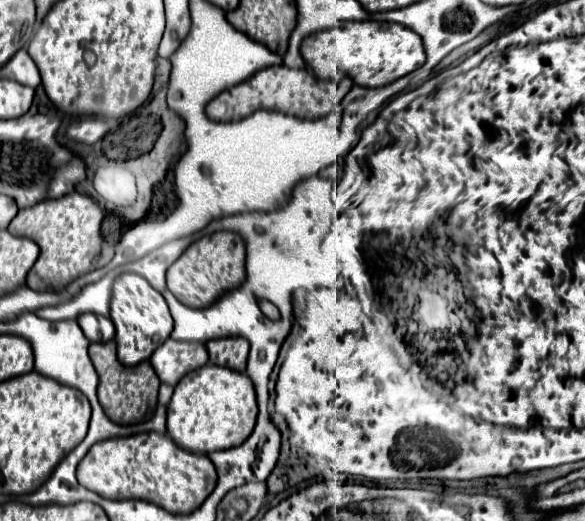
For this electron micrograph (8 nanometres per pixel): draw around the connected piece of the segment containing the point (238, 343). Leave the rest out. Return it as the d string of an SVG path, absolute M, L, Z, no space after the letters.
M224 337L224 339L212 339L206 343L206 349L210 353L210 361L214 365L222 365L228 369L244 371L246 359L248 359L248 341L244 337Z

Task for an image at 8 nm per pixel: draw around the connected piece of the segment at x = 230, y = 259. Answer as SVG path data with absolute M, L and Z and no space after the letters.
M218 231L212 235L204 235L202 239L194 241L178 261L166 273L168 289L176 295L176 299L188 307L202 309L212 305L224 291L238 287L246 279L244 269L246 247L244 239L232 231Z

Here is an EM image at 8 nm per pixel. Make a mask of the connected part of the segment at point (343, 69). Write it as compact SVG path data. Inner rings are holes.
M352 21L352 23L344 23L342 27L334 27L334 29L326 29L326 31L308 35L302 41L302 57L310 65L310 69L314 71L314 75L318 79L330 79L335 83L348 75L348 77L352 77L352 81L356 85L362 85L362 87L388 85L396 79L412 73L414 69L422 67L426 61L422 41L412 29L408 29L400 23L378 23L378 21Z

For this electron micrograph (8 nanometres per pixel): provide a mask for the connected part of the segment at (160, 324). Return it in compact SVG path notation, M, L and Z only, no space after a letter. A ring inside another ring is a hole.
M122 273L116 277L112 285L112 301L110 301L110 319L116 327L116 343L118 357L124 365L138 365L144 359L150 359L154 349L170 337L172 317L164 297L140 275Z

